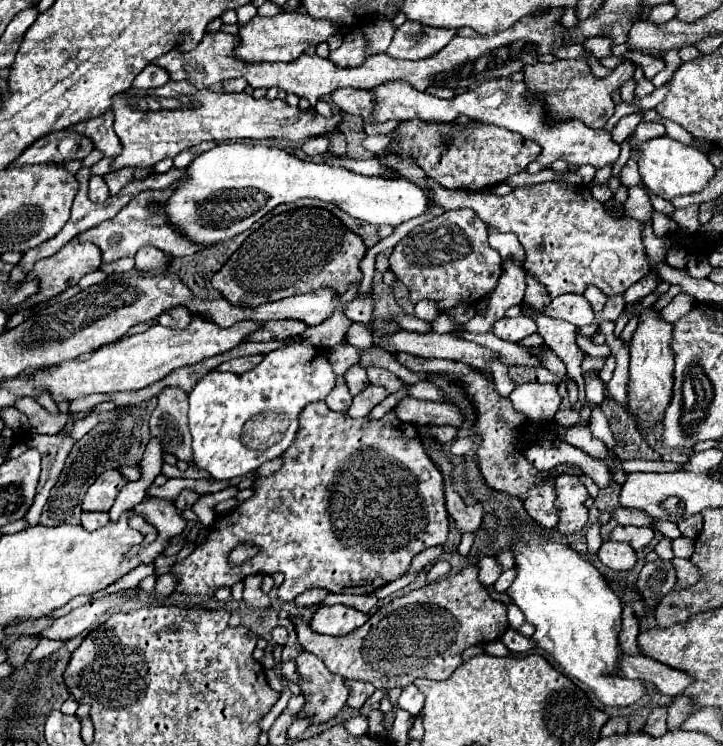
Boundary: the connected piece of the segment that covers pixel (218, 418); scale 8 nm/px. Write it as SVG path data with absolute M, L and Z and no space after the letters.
M293 344L275 352L269 352L265 360L243 374L235 372L207 372L191 390L191 436L193 454L199 468L207 470L217 480L231 480L255 472L261 464L277 458L285 452L299 428L299 412L317 400L325 400L329 390L335 386L335 374L327 362L327 354L315 346Z

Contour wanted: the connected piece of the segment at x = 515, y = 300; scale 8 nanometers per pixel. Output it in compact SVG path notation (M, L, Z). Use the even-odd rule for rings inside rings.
M503 264L503 274L495 286L495 292L491 294L489 306L471 318L467 324L461 326L467 332L473 334L485 334L493 330L493 324L505 316L505 312L511 306L521 304L525 294L525 280L523 280L523 268L519 264Z

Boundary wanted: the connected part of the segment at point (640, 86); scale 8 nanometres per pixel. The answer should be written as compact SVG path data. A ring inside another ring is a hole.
M637 66L634 72L634 79L636 81L635 97L643 98L655 89L651 81L647 80L644 76L642 67Z

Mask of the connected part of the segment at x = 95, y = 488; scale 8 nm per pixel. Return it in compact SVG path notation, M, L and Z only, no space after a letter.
M105 470L97 476L97 480L89 486L83 498L85 512L109 512L113 506L119 488L123 488L127 480L117 470Z

